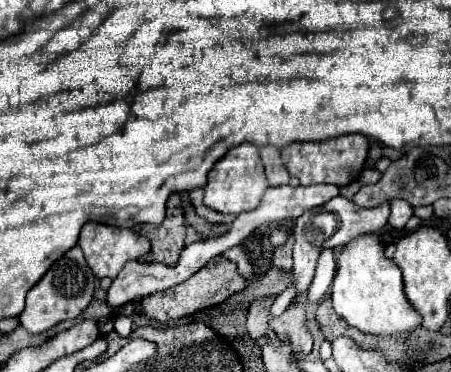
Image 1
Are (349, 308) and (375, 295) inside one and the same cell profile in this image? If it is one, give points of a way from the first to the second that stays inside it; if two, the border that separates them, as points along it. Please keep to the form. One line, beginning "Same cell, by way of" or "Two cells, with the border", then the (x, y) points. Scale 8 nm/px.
Same cell, by way of (362, 303)

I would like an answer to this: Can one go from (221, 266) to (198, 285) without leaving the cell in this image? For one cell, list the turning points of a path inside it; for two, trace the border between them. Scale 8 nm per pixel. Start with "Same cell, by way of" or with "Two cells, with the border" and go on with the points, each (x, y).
Same cell, by way of (210, 277)

